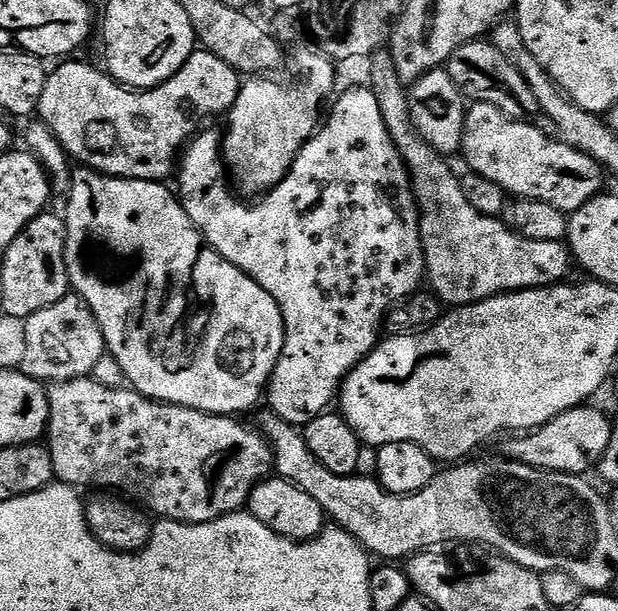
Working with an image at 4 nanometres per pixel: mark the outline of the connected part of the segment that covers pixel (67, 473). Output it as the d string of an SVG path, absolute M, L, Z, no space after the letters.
M94 377L50 384L47 401L49 419L45 446L51 455L55 479L76 489L93 487L89 489L122 493L132 504L146 509L151 515L159 515L155 517L160 520L208 523L231 515L246 508L252 488L273 471L271 446L258 430L251 428L250 431L235 417L206 415L197 409L158 403L156 399L146 399L130 386L106 387Z

